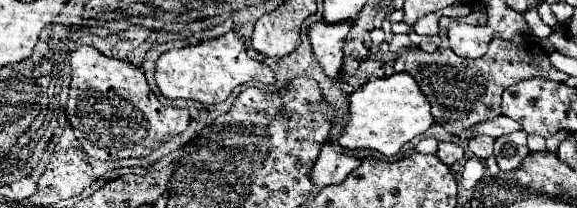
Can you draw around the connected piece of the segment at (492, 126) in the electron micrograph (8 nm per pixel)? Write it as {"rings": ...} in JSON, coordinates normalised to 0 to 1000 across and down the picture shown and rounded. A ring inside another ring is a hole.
{"rings":[[[856,567],[846,587],[835,587],[832,606],[818,615],[821,654],[853,654],[853,663],[867,663],[877,644],[887,644],[894,625],[901,625],[905,606],[898,587],[887,587],[884,567]]]}

